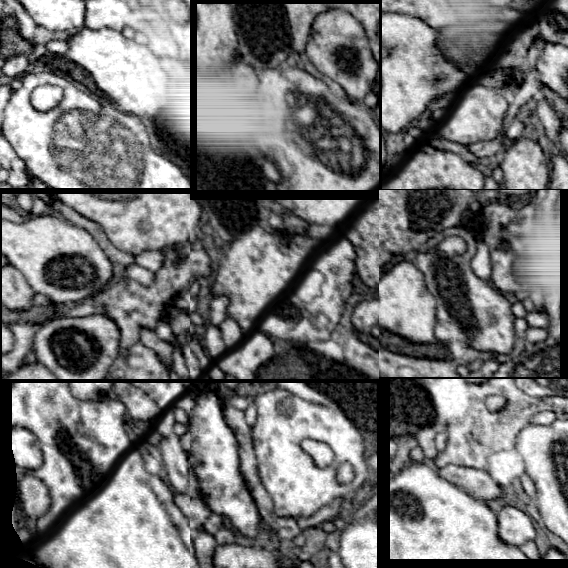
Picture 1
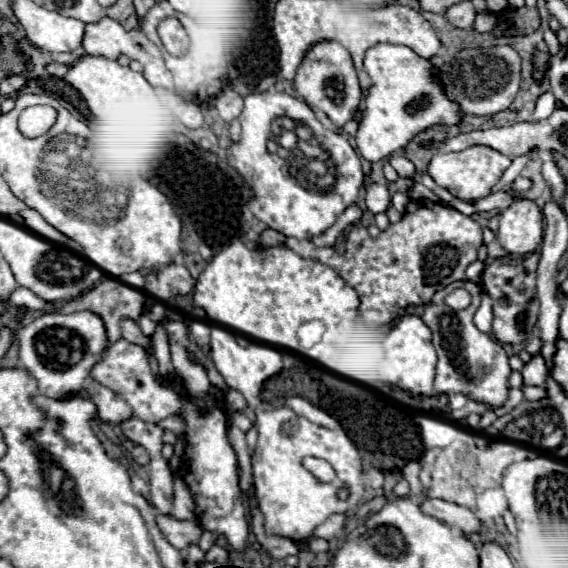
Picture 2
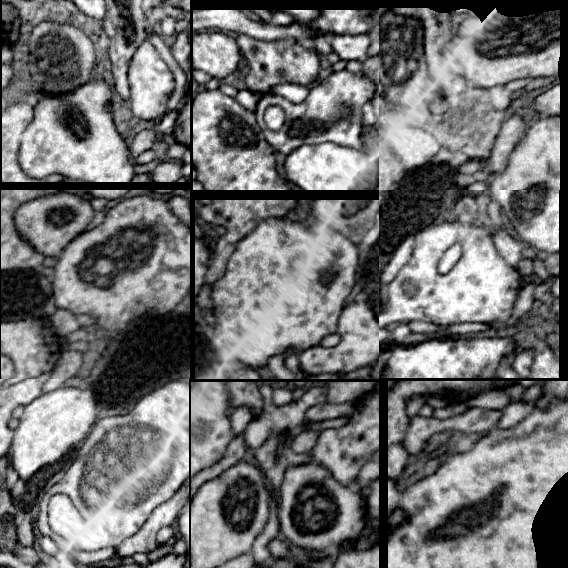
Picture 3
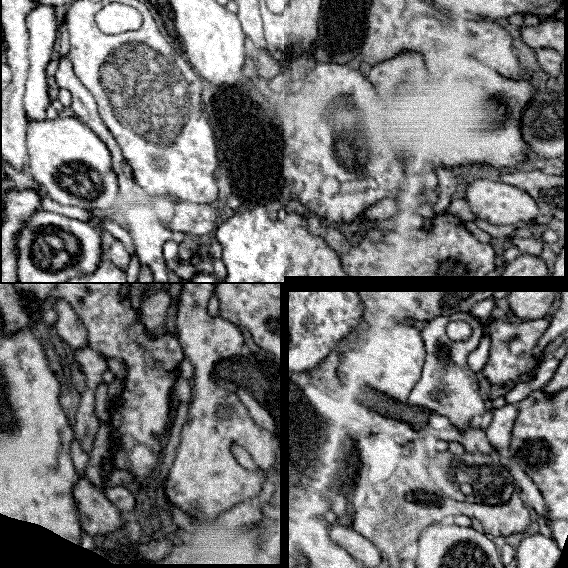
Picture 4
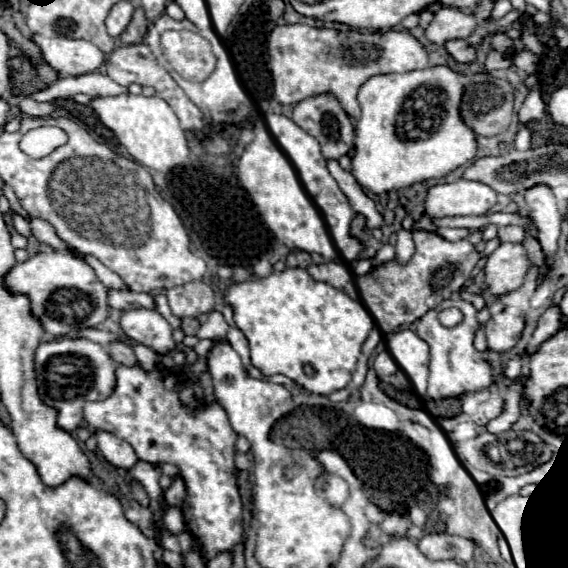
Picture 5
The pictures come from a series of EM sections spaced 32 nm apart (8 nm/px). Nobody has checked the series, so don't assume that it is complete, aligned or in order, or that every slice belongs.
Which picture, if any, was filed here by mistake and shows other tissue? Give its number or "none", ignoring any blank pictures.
none

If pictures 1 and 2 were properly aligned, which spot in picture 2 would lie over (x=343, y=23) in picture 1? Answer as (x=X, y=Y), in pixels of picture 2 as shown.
(x=329, y=50)

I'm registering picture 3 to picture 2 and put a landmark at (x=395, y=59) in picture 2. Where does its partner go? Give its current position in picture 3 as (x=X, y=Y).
(x=35, y=148)

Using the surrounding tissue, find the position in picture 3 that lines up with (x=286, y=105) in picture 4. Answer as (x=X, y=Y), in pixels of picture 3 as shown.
(x=105, y=323)

